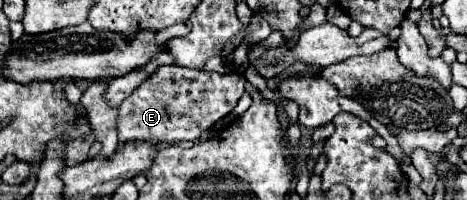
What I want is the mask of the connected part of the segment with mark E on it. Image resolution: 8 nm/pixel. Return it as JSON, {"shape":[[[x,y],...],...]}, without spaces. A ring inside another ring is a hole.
{"shape":[[[160,66],[158,72],[154,72],[146,82],[142,82],[120,106],[120,118],[118,118],[118,138],[120,142],[130,142],[130,140],[150,140],[154,144],[160,142],[194,142],[200,138],[204,130],[214,126],[218,120],[228,116],[240,96],[244,94],[244,76],[226,72],[202,72],[202,70],[192,70],[192,68],[182,68],[182,66]]]}

